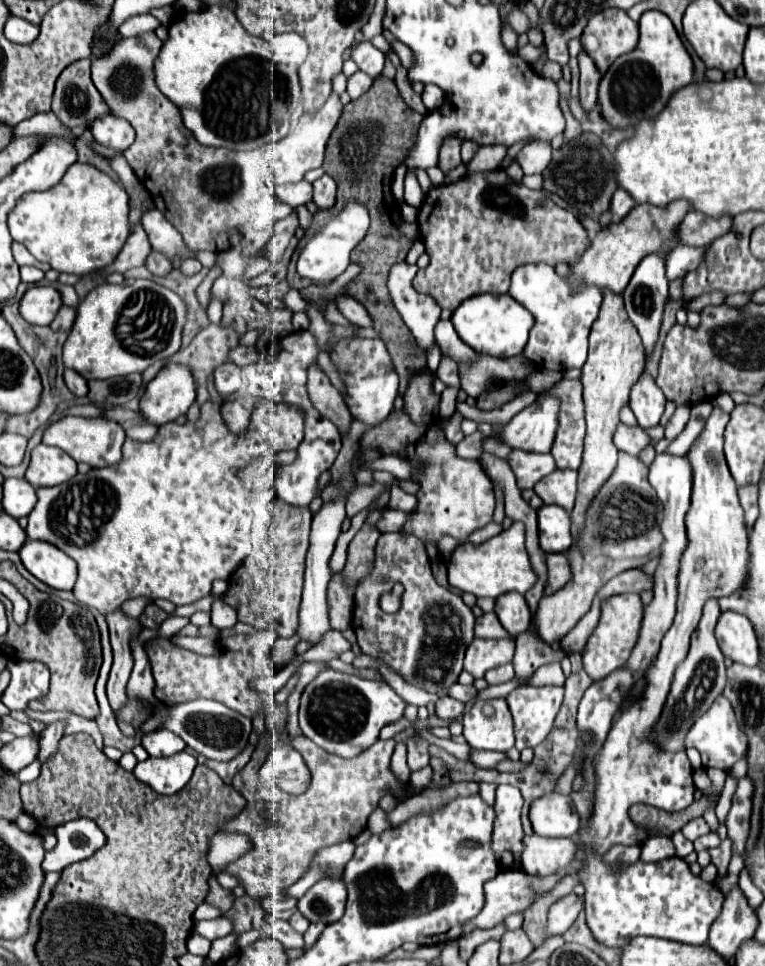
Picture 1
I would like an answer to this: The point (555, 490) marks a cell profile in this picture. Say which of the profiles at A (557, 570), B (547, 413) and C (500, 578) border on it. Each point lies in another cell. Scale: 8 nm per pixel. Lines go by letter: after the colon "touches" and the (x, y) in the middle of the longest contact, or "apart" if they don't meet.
A: apart
B: apart
C: apart

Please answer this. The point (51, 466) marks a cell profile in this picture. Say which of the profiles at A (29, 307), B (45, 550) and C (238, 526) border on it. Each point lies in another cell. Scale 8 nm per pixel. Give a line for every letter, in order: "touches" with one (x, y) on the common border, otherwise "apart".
A: apart
B: apart
C: touches (57, 484)

